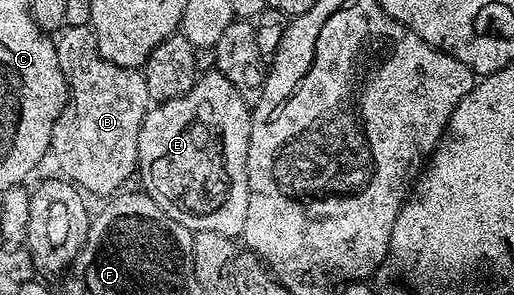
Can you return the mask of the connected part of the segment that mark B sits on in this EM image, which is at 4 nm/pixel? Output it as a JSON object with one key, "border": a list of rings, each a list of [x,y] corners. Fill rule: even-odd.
{"border":[[[64,26],[58,32],[55,48],[61,73],[65,73],[67,82],[67,108],[53,125],[50,158],[52,160],[55,158],[55,163],[59,166],[58,174],[84,192],[92,191],[95,195],[103,195],[102,197],[114,196],[124,186],[122,183],[130,175],[136,174],[139,166],[137,141],[141,133],[141,125],[152,106],[149,85],[145,85],[142,70],[113,65],[113,61],[101,57],[95,33],[90,26],[81,28]]]}

